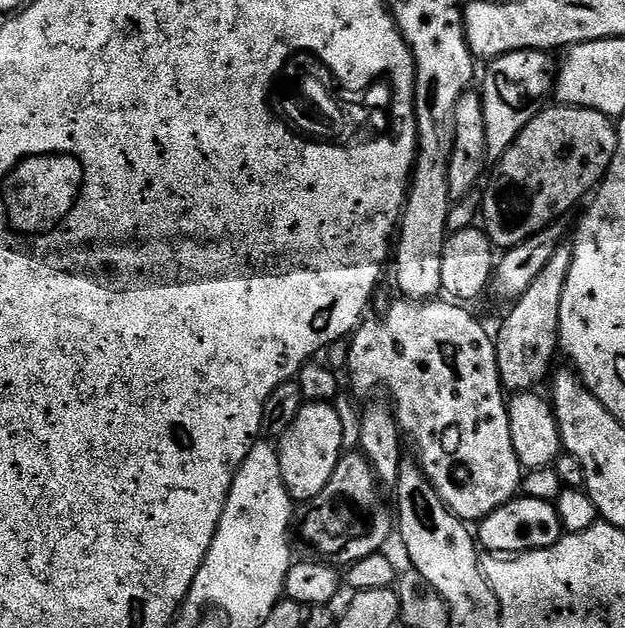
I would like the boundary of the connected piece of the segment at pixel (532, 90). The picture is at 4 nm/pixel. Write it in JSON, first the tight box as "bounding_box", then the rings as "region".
{"bounding_box":[479,49,555,159],"region":[[[524,49],[508,53],[502,57],[494,57],[488,62],[485,69],[485,82],[479,86],[481,102],[483,103],[483,119],[487,123],[487,147],[488,156],[500,159],[502,155],[515,143],[515,139],[535,119],[542,109],[546,108],[548,97],[551,97],[551,74],[555,69],[555,61],[552,61],[548,52],[540,49]]]}

